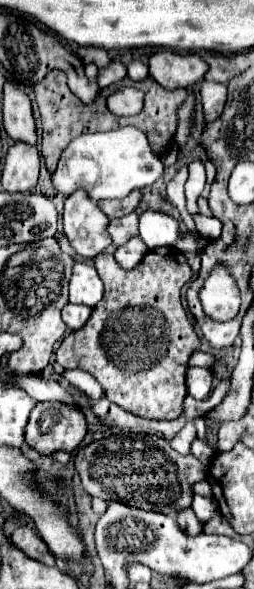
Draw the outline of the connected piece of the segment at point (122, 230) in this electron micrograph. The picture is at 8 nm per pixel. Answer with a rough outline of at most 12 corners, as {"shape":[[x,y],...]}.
{"shape":[[139,214],[115,218],[109,234],[115,246],[123,246],[139,234]]}

